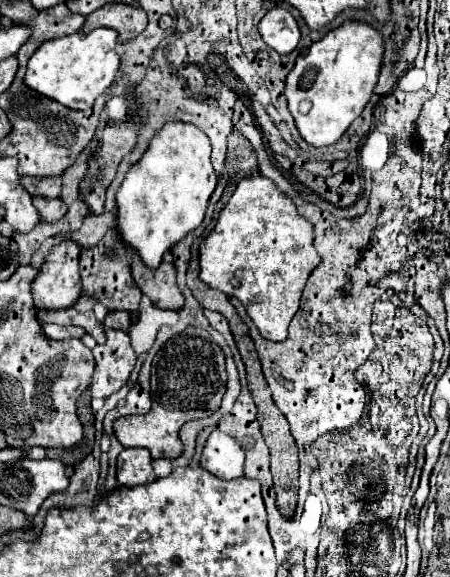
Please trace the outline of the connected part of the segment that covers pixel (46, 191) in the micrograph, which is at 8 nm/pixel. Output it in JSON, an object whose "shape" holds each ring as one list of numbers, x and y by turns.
{"shape":[[20,177,20,185,32,197,58,197,62,189,62,179,36,179,36,177]]}

